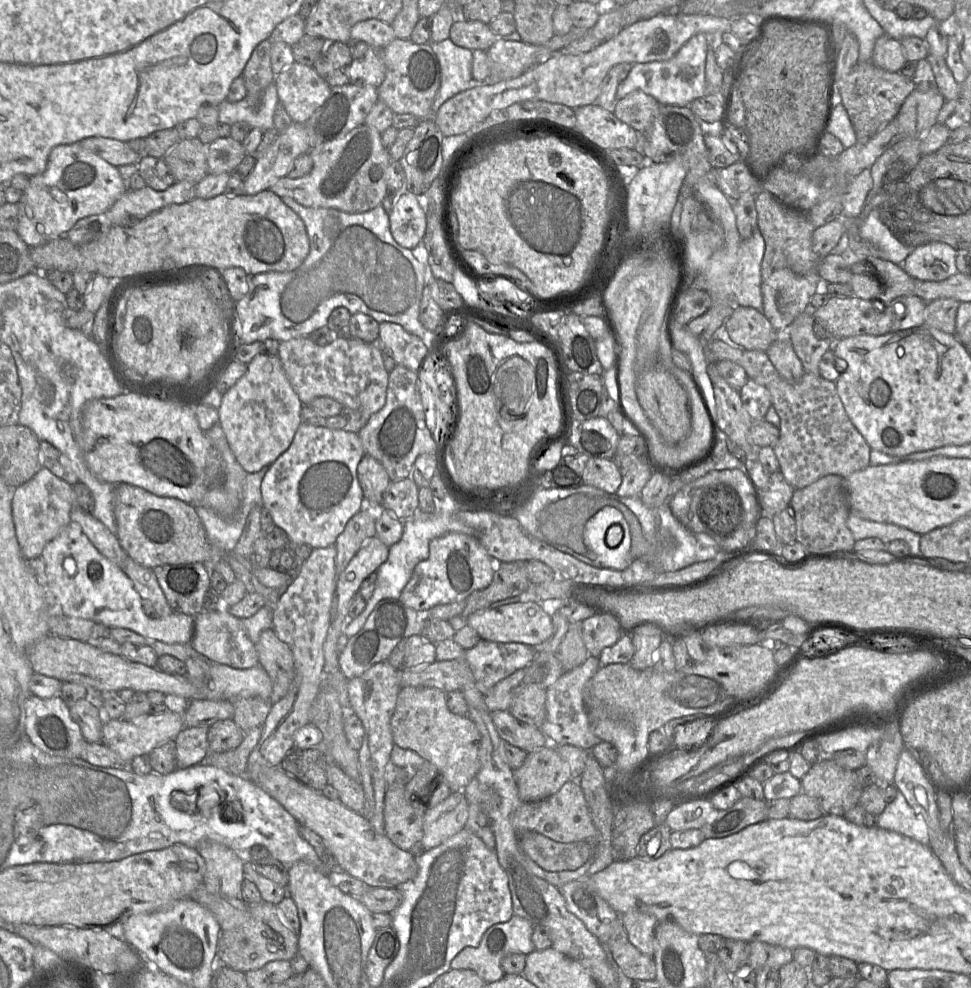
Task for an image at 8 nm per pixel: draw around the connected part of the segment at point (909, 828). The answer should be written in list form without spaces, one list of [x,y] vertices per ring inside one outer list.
[[[900,790],[877,818],[879,828],[897,832],[929,846],[929,830],[924,818],[915,813]]]

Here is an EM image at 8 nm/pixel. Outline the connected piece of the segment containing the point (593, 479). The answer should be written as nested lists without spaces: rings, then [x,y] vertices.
[[[589,458],[583,472],[583,484],[610,494],[616,494],[622,478],[623,475],[613,458]]]

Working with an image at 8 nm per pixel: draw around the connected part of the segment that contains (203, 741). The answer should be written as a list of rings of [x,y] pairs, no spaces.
[[[194,726],[184,728],[176,736],[177,769],[188,768],[204,760],[209,753],[207,733],[207,726]]]

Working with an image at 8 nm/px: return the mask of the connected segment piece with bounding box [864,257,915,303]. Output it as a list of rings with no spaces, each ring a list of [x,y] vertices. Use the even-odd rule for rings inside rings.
[[[880,257],[864,260],[870,261],[886,279],[886,291],[881,292],[880,297],[876,299],[890,303],[900,296],[915,295],[915,279],[904,270],[902,265]]]

